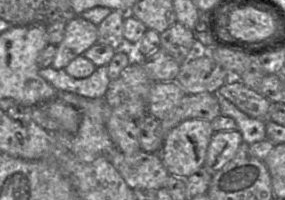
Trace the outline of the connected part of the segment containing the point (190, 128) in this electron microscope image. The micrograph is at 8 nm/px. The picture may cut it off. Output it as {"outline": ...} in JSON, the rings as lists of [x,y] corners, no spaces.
{"outline":[[[202,119],[185,120],[170,130],[160,150],[168,173],[187,179],[204,167],[214,133],[211,122]]]}

